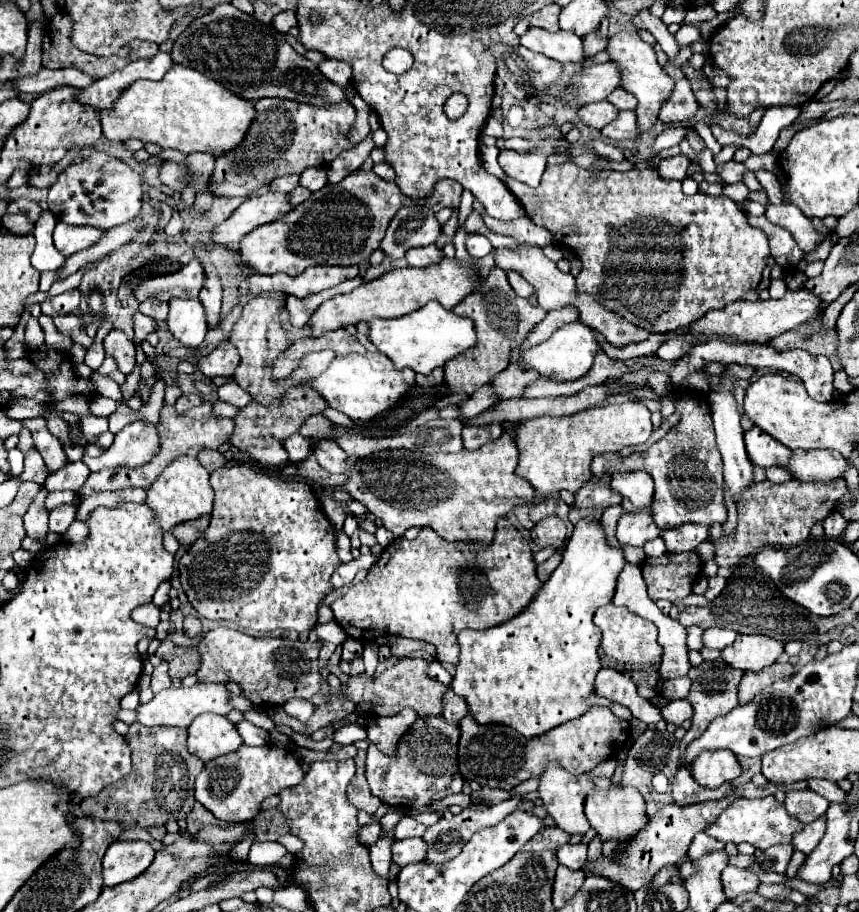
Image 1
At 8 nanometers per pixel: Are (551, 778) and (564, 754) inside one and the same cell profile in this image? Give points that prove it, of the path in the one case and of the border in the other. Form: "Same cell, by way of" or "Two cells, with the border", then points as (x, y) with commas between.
Two cells, with the border (539, 777), (549, 762), (558, 762), (565, 770), (570, 770), (575, 774), (590, 773)

